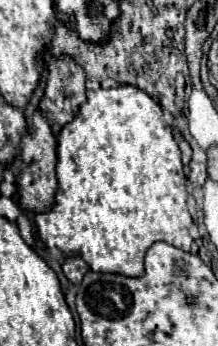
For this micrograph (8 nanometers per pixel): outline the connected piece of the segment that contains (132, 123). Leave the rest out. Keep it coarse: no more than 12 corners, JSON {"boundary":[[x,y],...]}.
{"boundary":[[87,91],[57,137],[43,243],[143,275],[191,249],[185,171],[157,99]]}

